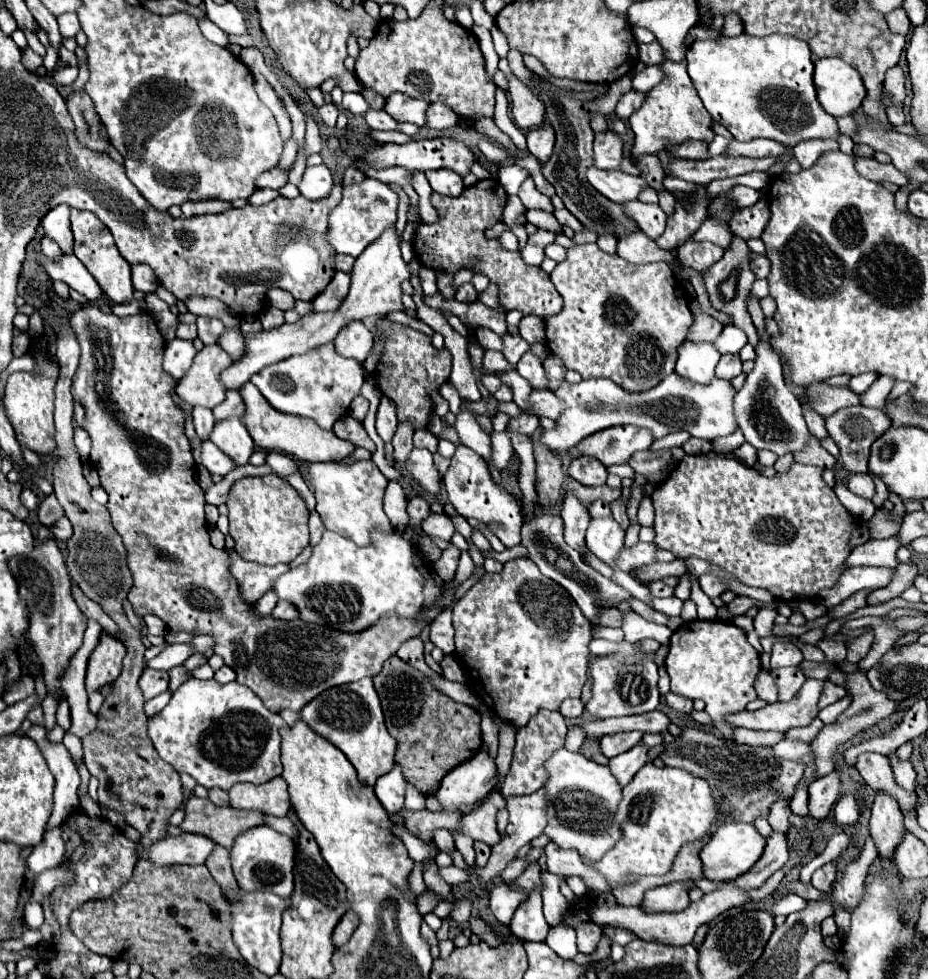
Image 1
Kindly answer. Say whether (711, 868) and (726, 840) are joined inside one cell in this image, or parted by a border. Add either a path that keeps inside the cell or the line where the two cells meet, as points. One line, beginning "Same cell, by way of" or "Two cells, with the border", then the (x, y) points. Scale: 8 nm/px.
Same cell, by way of (720, 854)

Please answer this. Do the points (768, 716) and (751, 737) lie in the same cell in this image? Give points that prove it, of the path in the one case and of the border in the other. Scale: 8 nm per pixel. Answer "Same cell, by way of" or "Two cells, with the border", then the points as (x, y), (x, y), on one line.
Two cells, with the border (734, 728), (745, 728), (756, 731), (774, 731), (786, 733)

